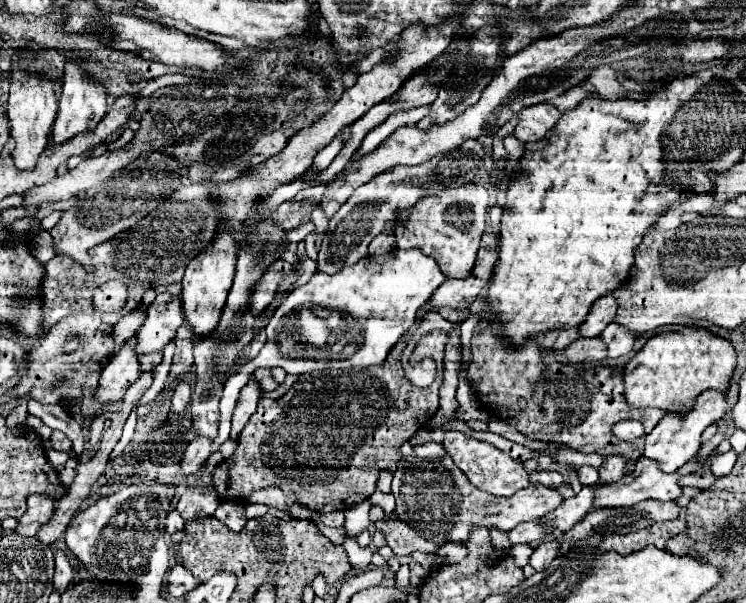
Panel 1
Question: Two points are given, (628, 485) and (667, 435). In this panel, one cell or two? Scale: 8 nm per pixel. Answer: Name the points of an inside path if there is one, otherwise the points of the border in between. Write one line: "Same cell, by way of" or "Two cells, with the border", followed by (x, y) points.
Two cells, with the border (643, 456), (646, 459), (655, 461), (658, 469), (667, 474), (675, 473), (688, 461), (695, 458)

